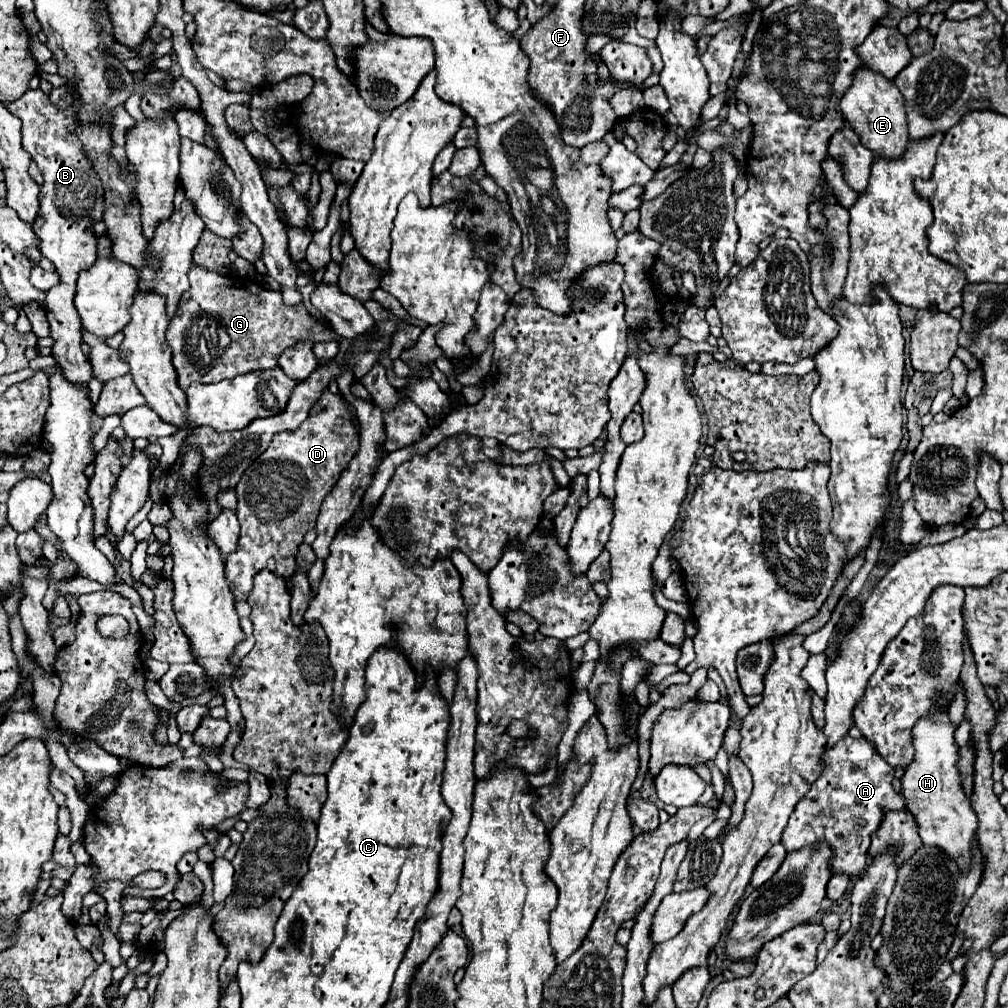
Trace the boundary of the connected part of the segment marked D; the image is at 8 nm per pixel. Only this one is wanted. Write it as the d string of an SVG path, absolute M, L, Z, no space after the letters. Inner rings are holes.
M325 389L317 405L311 407L309 417L297 429L277 433L269 449L241 475L237 485L241 537L235 553L225 559L227 579L231 581L231 591L237 601L247 601L251 581L255 573L265 567L265 561L275 559L275 573L281 577L293 573L303 535L315 527L325 495L333 489L341 471L357 453L357 447L359 429L353 423L349 405L341 395L333 395Z

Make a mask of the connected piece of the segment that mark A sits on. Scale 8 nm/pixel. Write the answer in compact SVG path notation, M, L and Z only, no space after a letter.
M865 737L841 739L831 751L827 751L823 761L825 769L821 777L797 803L783 831L781 843L793 853L823 841L833 849L831 873L853 879L865 871L865 853L871 845L871 835L881 827L885 811L909 811L907 799L893 791L893 769Z

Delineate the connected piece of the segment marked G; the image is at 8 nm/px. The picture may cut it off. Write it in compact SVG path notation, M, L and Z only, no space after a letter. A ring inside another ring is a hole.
M193 265L189 271L189 291L181 295L177 311L167 329L167 341L173 349L173 365L177 369L179 387L185 391L193 381L217 383L251 371L277 367L277 359L285 349L299 341L341 341L329 327L327 319L319 319L301 307L285 307L281 291L261 287L253 279L221 275Z

